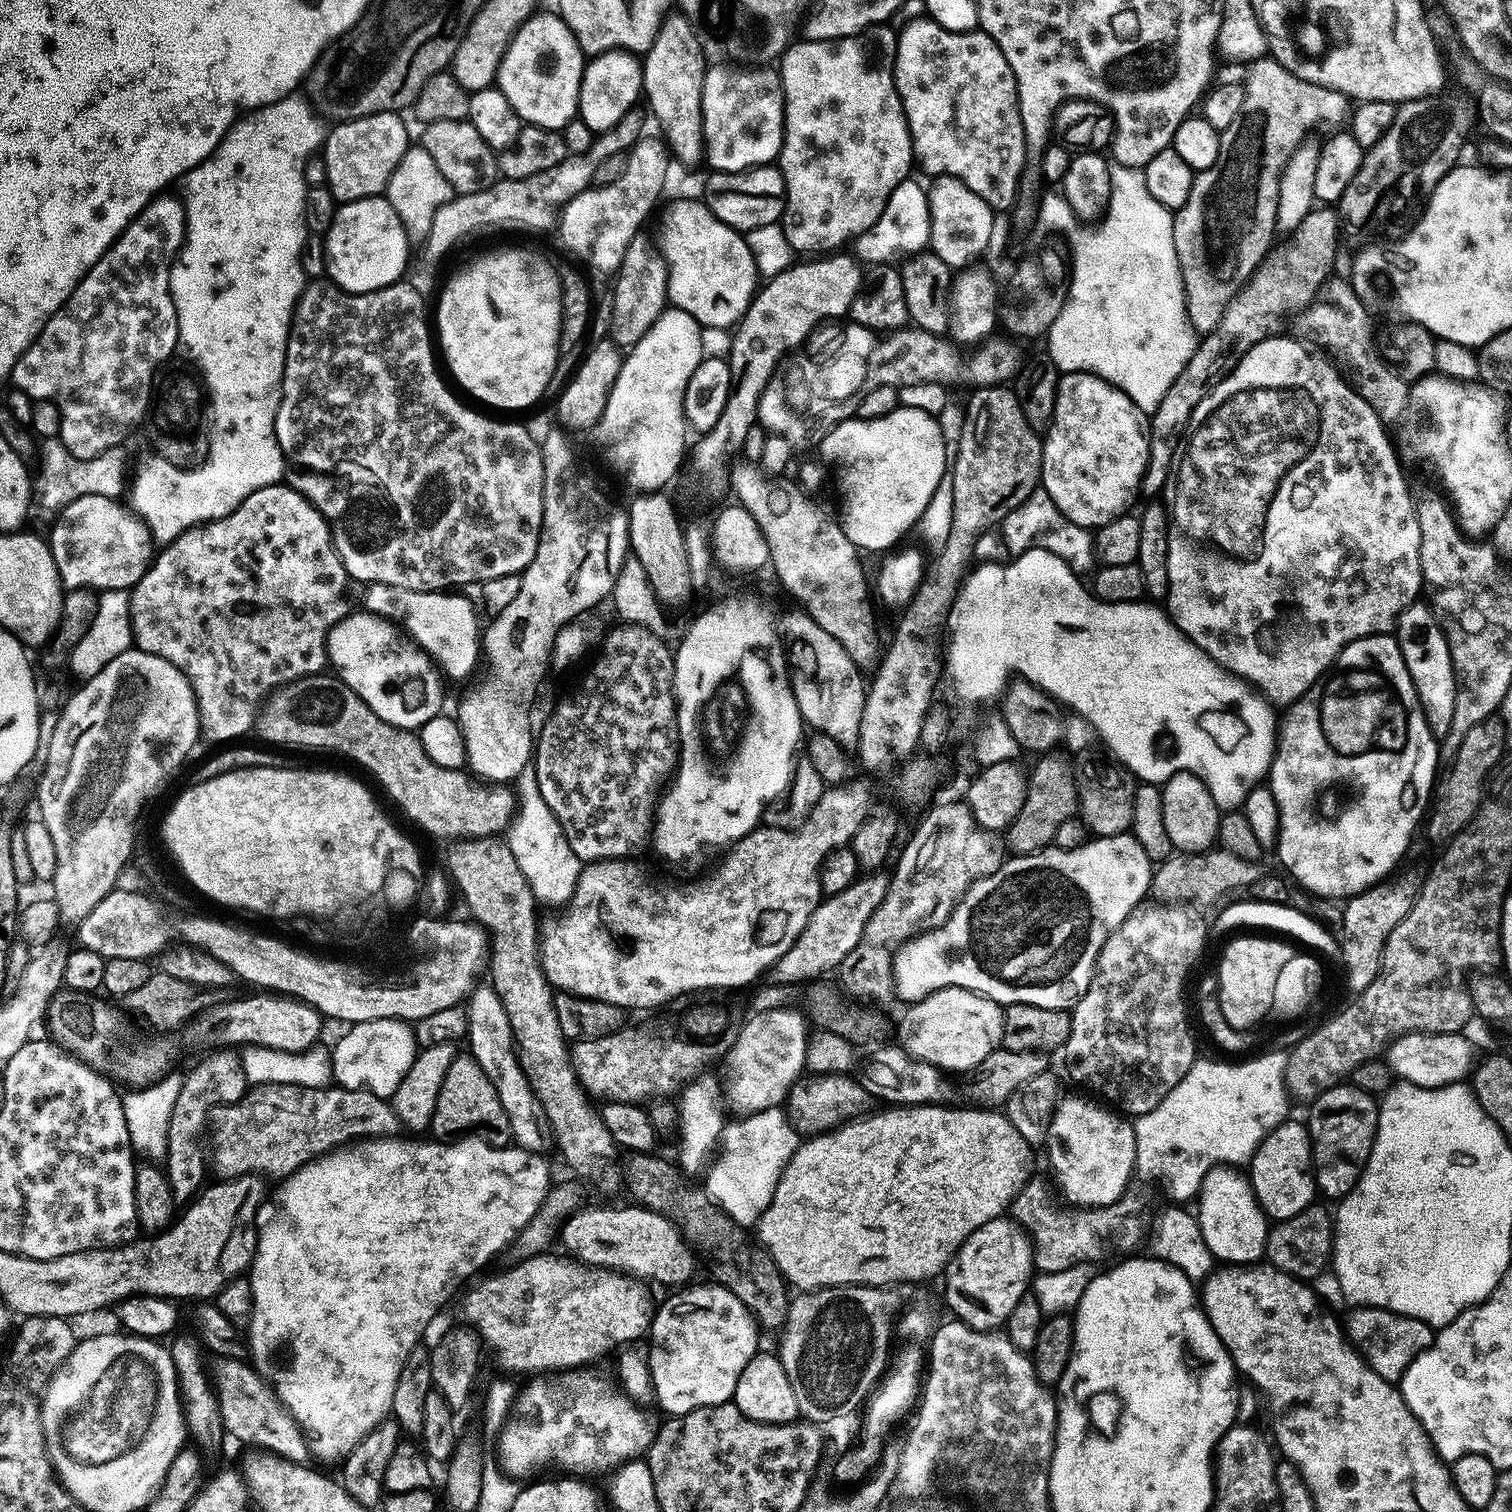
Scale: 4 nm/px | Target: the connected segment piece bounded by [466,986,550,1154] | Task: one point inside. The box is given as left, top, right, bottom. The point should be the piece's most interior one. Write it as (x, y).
(489, 1031)

